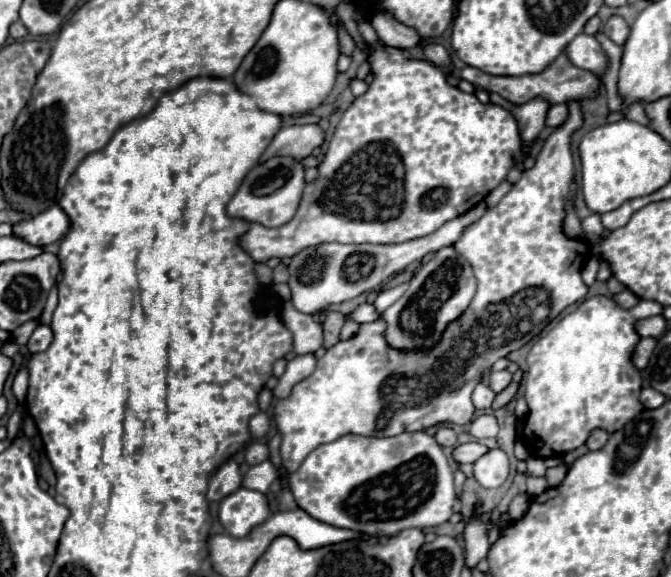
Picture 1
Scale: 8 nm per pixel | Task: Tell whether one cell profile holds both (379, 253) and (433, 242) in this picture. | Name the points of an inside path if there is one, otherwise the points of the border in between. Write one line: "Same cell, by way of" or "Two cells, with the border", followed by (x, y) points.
Same cell, by way of (386, 249)

